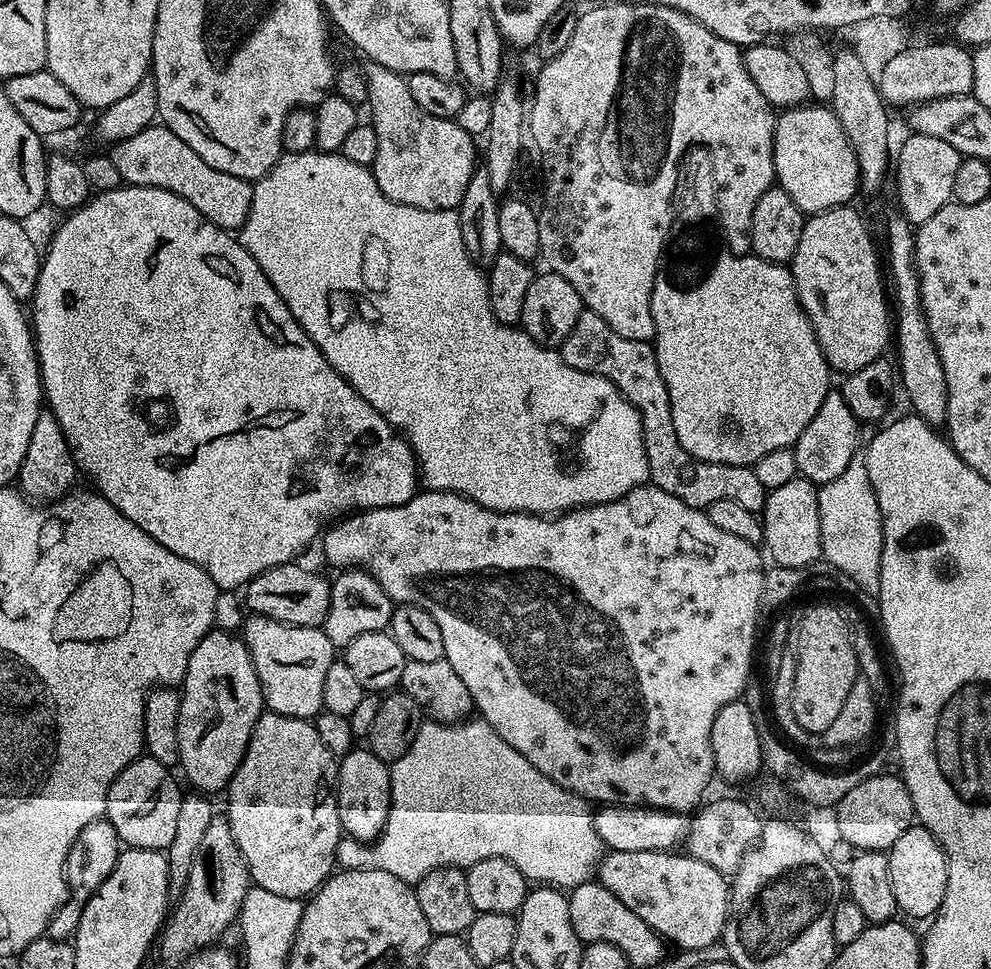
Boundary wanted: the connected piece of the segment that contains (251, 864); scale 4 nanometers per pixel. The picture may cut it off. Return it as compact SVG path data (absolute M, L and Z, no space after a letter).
M265 711L254 726L254 730L250 734L250 742L246 754L242 758L242 762L238 766L236 773L232 775L232 781L228 783L226 789L226 797L228 796L228 812L226 811L226 819L231 826L234 840L238 842L238 850L242 850L242 858L246 858L246 866L248 867L248 875L251 883L262 890L270 890L270 894L278 894L281 898L294 898L303 901L312 895L329 876L332 875L337 867L336 863L336 847L342 838L342 829L340 819L338 818L338 810L336 809L336 770L338 767L337 757L330 754L330 750L326 750L322 738L318 738L318 730L312 720L299 720L298 718L290 718L283 716L277 712Z

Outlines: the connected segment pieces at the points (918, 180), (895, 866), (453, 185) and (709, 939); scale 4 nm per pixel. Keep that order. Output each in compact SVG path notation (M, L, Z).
M909 135L909 140L894 156L894 180L896 176L896 200L899 211L908 219L909 224L919 226L926 222L942 206L952 200L954 178L958 178L958 166L962 157L947 142L928 136Z
M919 826L907 828L902 838L898 838L898 842L894 842L894 846L887 849L887 854L890 887L894 890L897 909L901 913L905 912L905 917L913 916L916 920L927 921L935 917L942 906L942 898L946 898L948 860L944 856L943 846L934 838L934 834Z
M369 63L366 75L368 81L366 108L372 111L370 123L378 134L378 155L370 165L378 182L378 190L382 190L386 198L402 202L402 206L418 206L422 210L459 209L462 194L466 194L466 186L478 167L478 150L476 154L476 144L472 141L471 134L462 125L456 124L460 122L455 119L443 120L434 114L426 114L426 110L422 110L422 106L414 102L407 79L401 73L386 66Z
M622 850L609 851L601 859L598 869L598 883L606 886L610 894L618 898L618 902L630 906L646 926L653 928L661 940L669 945L677 944L688 952L700 952L712 943L719 941L724 935L724 927L730 911L730 880L727 875L714 866L706 866L706 862L698 862L698 858L681 854L676 850L655 852L654 850Z

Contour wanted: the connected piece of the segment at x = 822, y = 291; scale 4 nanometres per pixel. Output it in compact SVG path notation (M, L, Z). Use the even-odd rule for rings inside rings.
M845 206L809 215L790 262L796 293L814 326L818 346L829 369L840 374L862 370L881 359L894 332L886 284L880 281L882 260L876 257L878 244L872 241L863 218L854 209Z

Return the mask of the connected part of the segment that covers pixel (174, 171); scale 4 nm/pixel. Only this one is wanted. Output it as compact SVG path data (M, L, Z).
M153 122L133 137L113 143L110 155L114 170L118 170L124 184L170 190L178 194L178 198L186 198L198 214L219 228L239 230L246 222L252 201L252 184L242 178L234 178L234 174L214 170L214 166L202 162L202 158L198 158L198 154L194 154L178 134L159 122Z

